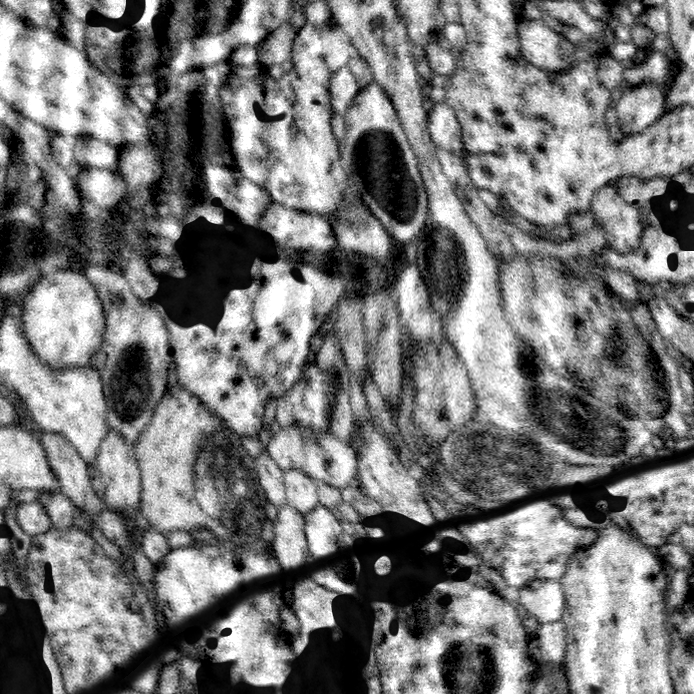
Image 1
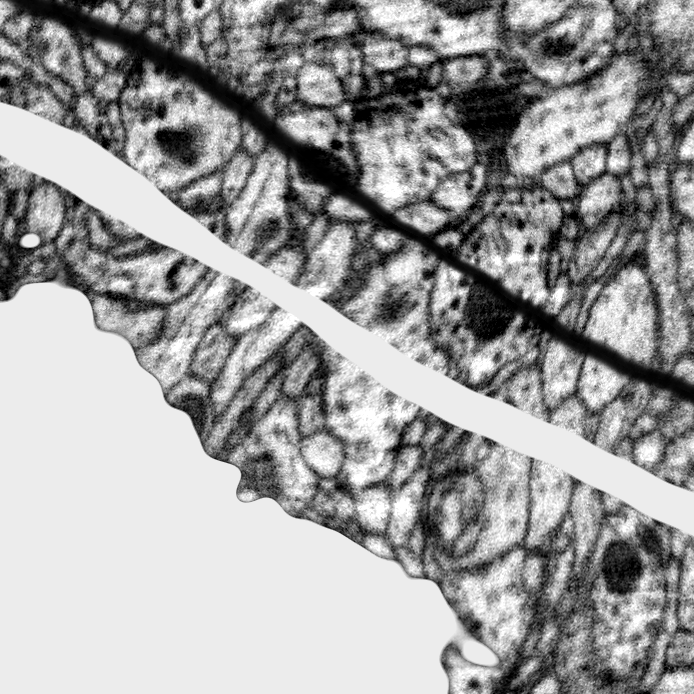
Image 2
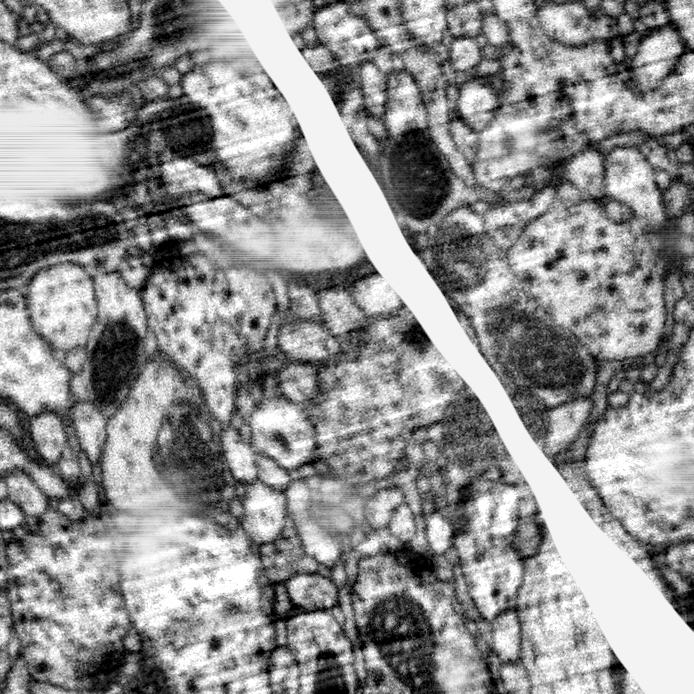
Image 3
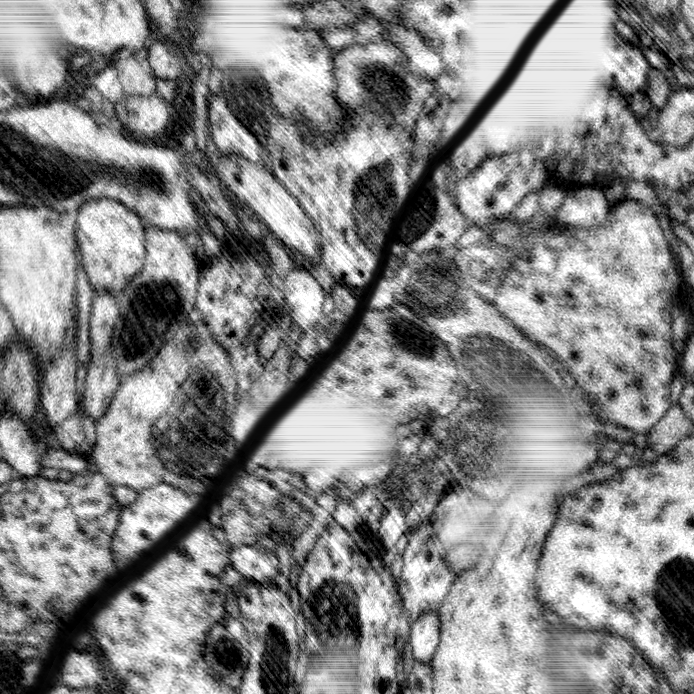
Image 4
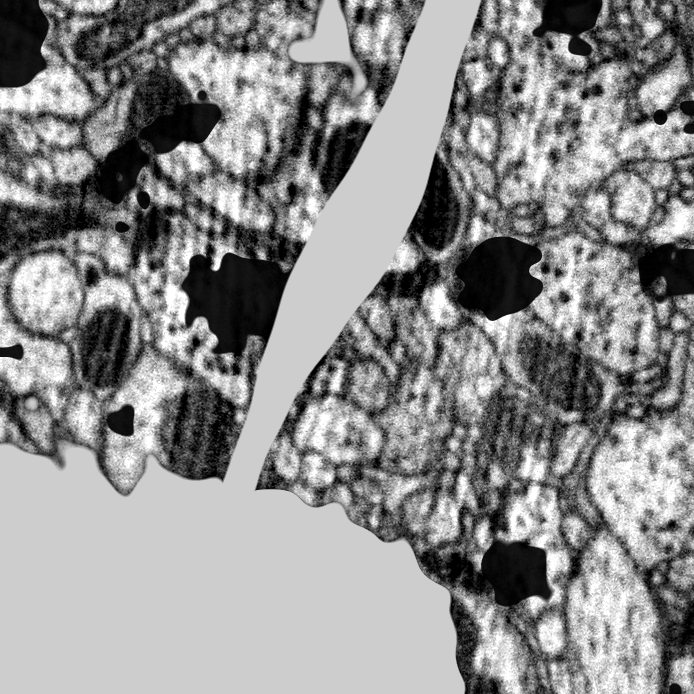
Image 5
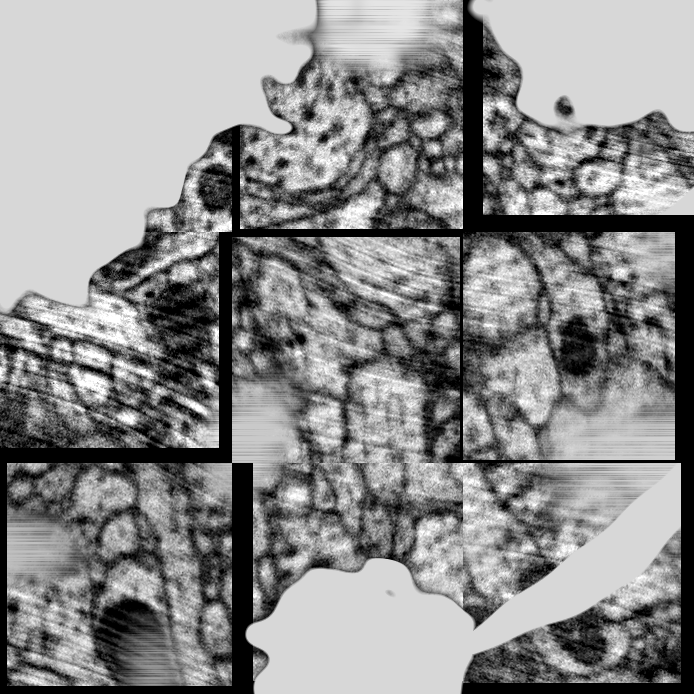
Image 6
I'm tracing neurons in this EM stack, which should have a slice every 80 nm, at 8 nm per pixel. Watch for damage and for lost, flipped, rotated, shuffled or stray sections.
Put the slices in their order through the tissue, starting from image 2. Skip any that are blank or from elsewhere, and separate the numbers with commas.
2, 6, 1, 5, 3, 4

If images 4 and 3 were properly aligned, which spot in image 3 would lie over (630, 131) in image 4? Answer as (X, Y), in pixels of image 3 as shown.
(606, 83)

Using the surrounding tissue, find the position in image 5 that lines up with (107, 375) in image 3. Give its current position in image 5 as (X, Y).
(99, 351)

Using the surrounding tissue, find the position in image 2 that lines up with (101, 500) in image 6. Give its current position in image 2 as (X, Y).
(340, 60)

